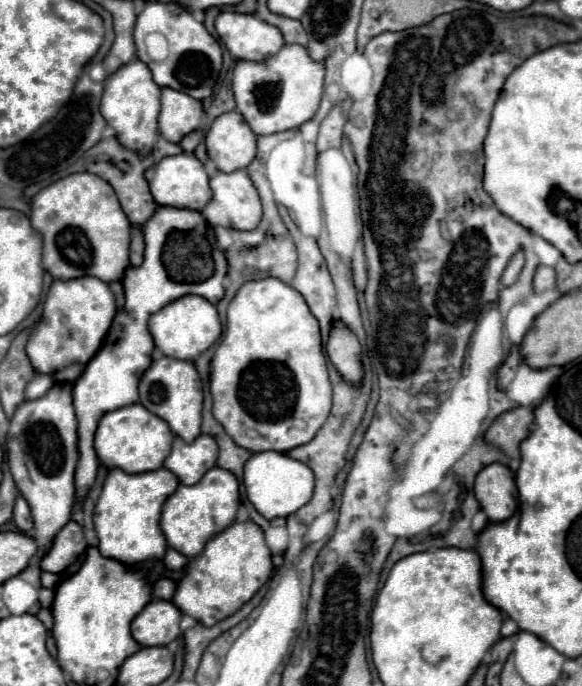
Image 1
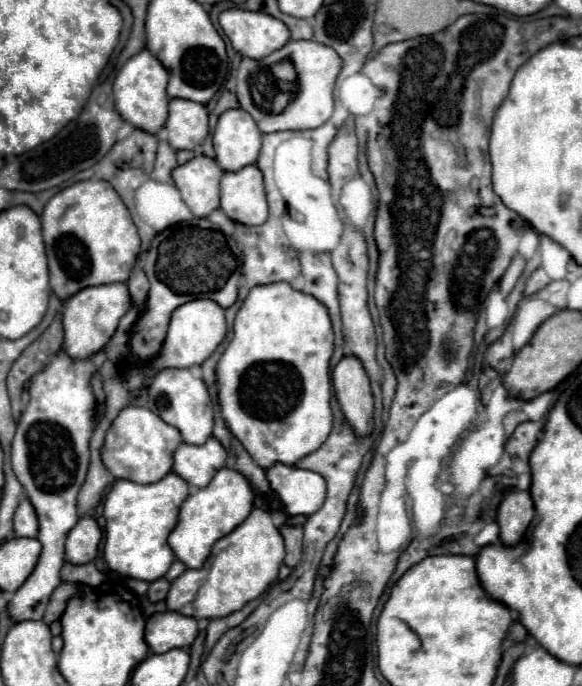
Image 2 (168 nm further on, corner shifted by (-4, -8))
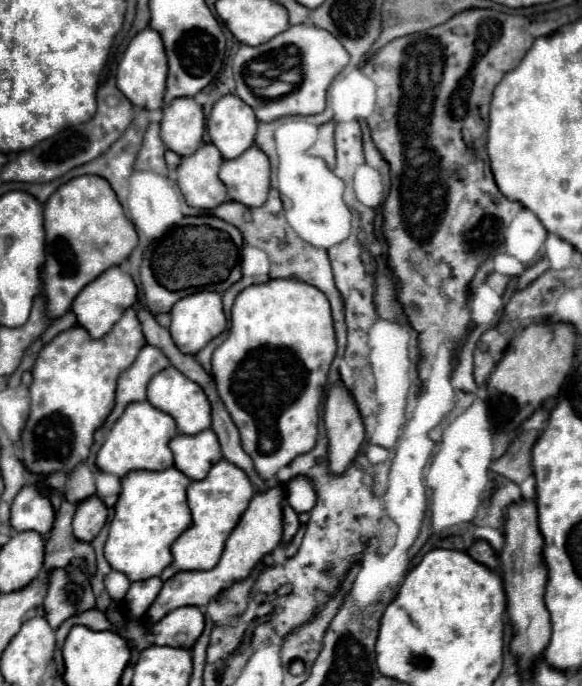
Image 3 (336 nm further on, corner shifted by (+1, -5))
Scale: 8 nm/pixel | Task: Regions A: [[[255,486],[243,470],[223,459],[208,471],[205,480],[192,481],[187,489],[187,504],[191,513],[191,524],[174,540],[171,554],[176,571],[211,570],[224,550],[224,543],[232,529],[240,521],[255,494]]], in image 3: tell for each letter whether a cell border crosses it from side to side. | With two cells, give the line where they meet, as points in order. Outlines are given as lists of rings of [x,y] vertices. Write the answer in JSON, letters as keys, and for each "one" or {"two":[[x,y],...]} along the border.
{"A":"one"}

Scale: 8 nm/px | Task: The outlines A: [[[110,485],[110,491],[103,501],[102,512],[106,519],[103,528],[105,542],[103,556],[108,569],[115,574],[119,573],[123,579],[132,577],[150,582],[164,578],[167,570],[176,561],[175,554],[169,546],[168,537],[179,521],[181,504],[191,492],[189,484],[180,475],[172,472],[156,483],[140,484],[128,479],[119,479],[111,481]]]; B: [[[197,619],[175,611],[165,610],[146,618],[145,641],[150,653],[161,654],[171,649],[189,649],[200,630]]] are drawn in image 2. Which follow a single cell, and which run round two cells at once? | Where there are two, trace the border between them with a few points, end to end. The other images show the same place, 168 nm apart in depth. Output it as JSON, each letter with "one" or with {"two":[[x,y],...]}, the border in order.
{"A":"one","B":"one"}

